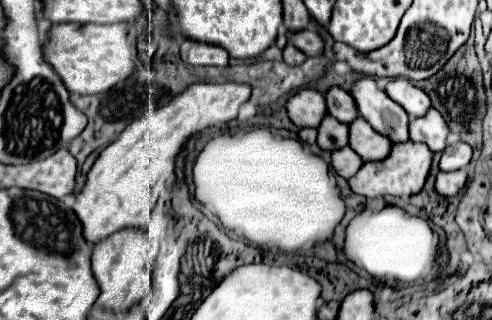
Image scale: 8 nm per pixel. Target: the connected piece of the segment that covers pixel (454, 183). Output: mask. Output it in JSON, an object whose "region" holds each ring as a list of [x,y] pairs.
{"region":[[[467,168],[455,170],[455,172],[439,172],[437,180],[435,180],[435,190],[441,196],[455,196],[467,180]]]}

